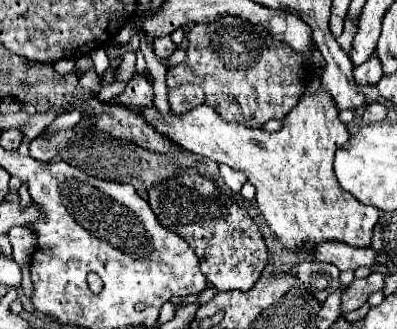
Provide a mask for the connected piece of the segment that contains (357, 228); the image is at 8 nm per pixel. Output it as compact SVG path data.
M307 88L297 106L283 118L279 132L251 130L225 122L209 106L197 106L181 116L169 114L165 118L155 108L145 108L141 114L157 132L181 148L245 172L247 180L257 188L257 208L287 248L309 250L325 240L339 240L349 246L371 244L371 230L379 218L379 210L353 200L333 176L333 156L349 142L349 130L339 120L333 96L325 88Z

